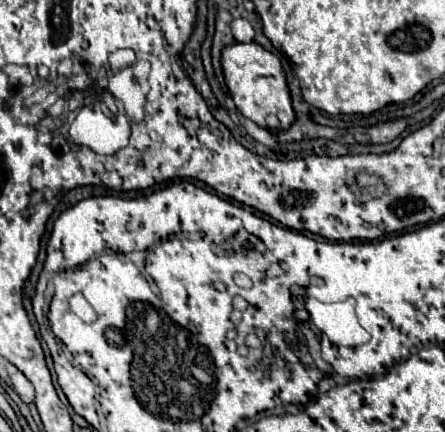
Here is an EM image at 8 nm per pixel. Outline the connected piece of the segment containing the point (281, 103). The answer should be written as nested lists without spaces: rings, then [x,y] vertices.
[[[235,43],[223,49],[221,63],[223,63],[227,89],[243,117],[251,119],[259,127],[267,127],[267,117],[275,115],[279,119],[279,127],[277,127],[279,131],[285,131],[293,125],[295,111],[291,105],[291,93],[289,93],[285,71],[277,55],[265,51],[257,43]]]

